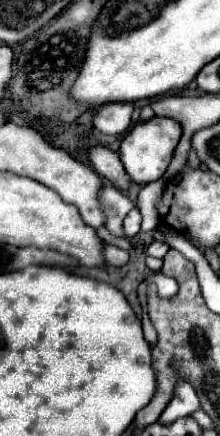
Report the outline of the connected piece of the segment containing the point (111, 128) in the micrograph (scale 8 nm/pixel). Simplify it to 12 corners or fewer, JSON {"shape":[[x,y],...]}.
{"shape":[[106,103],[92,117],[106,135],[130,127],[132,103]]}

